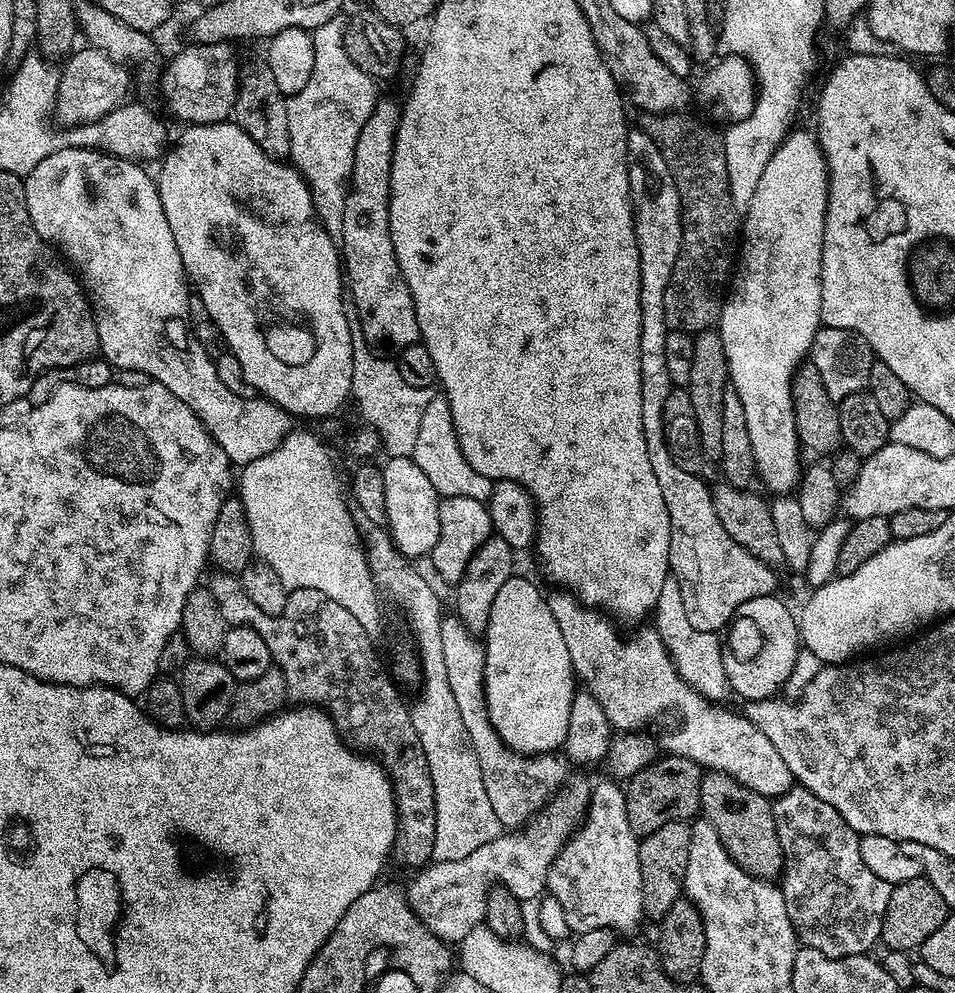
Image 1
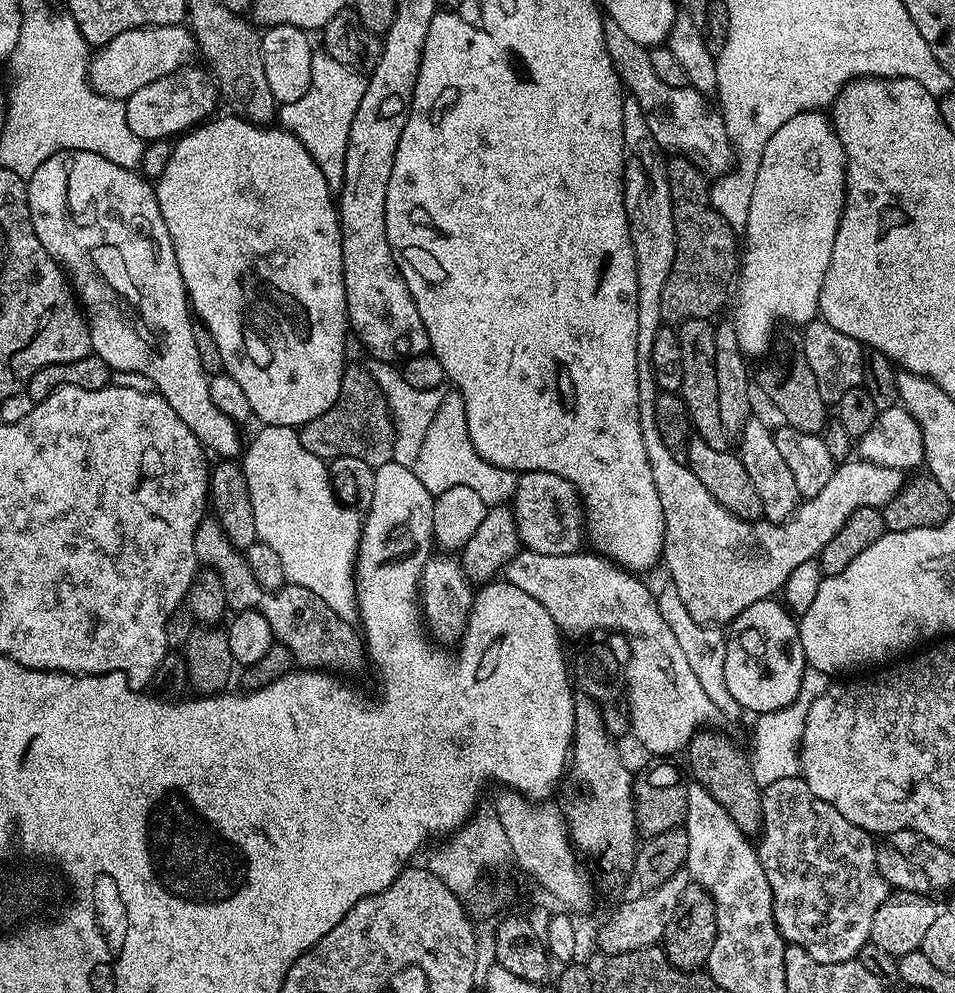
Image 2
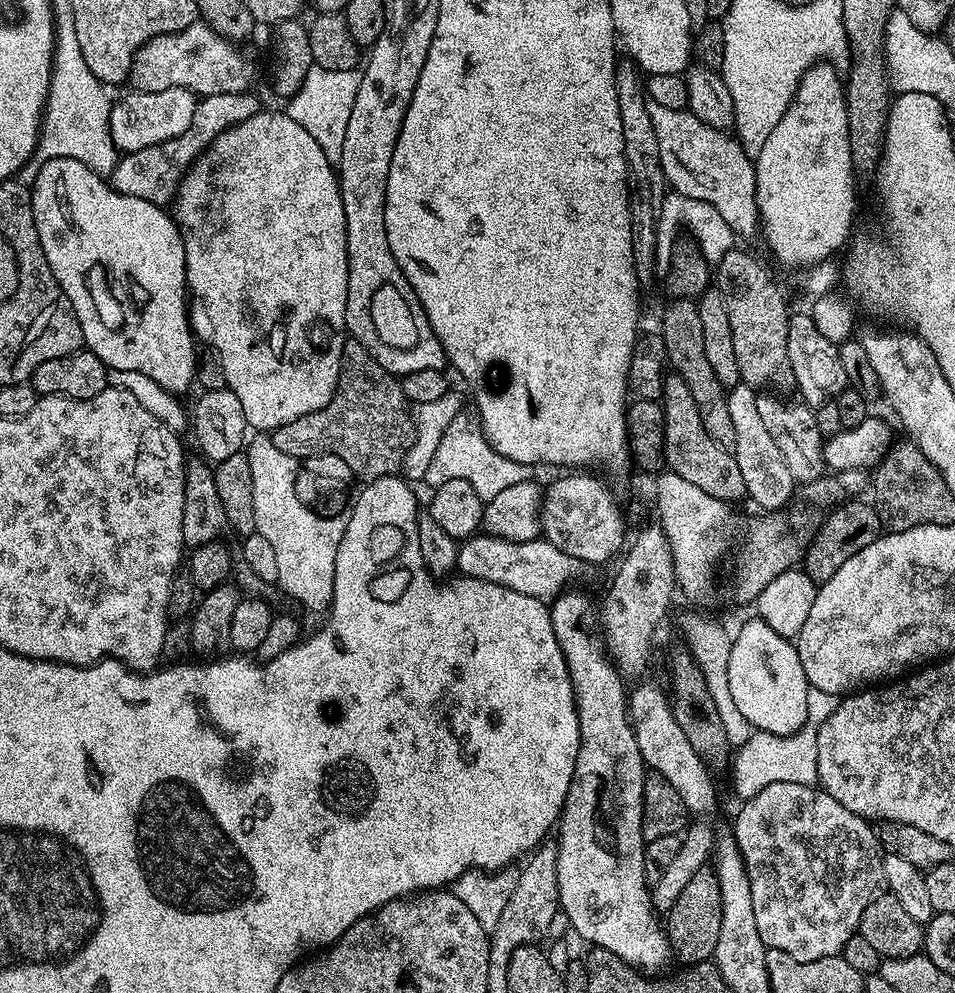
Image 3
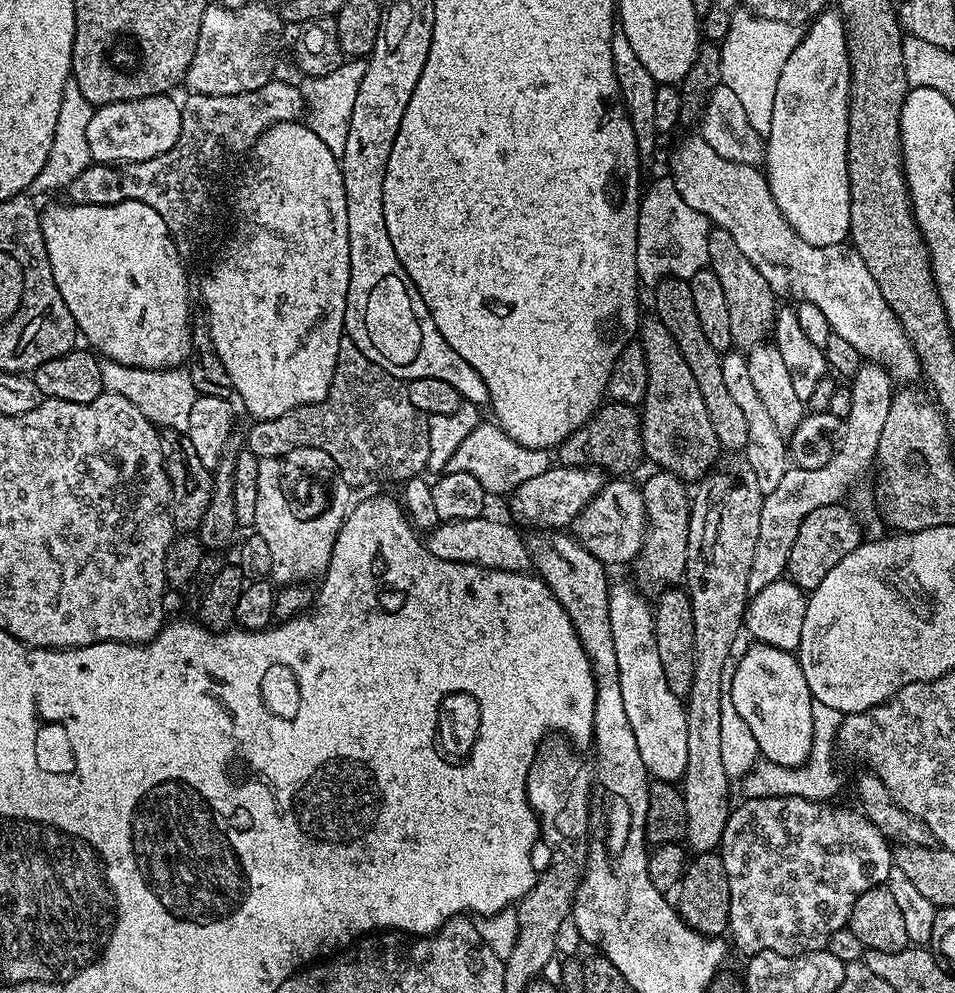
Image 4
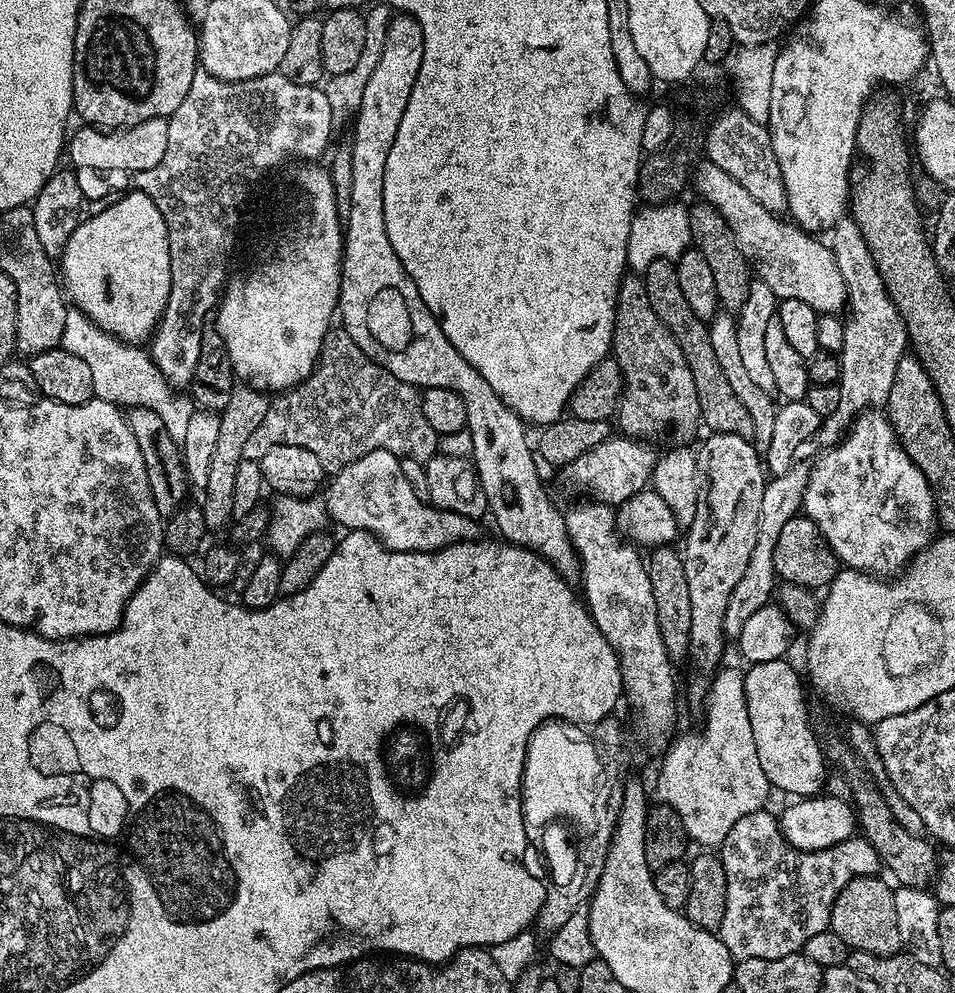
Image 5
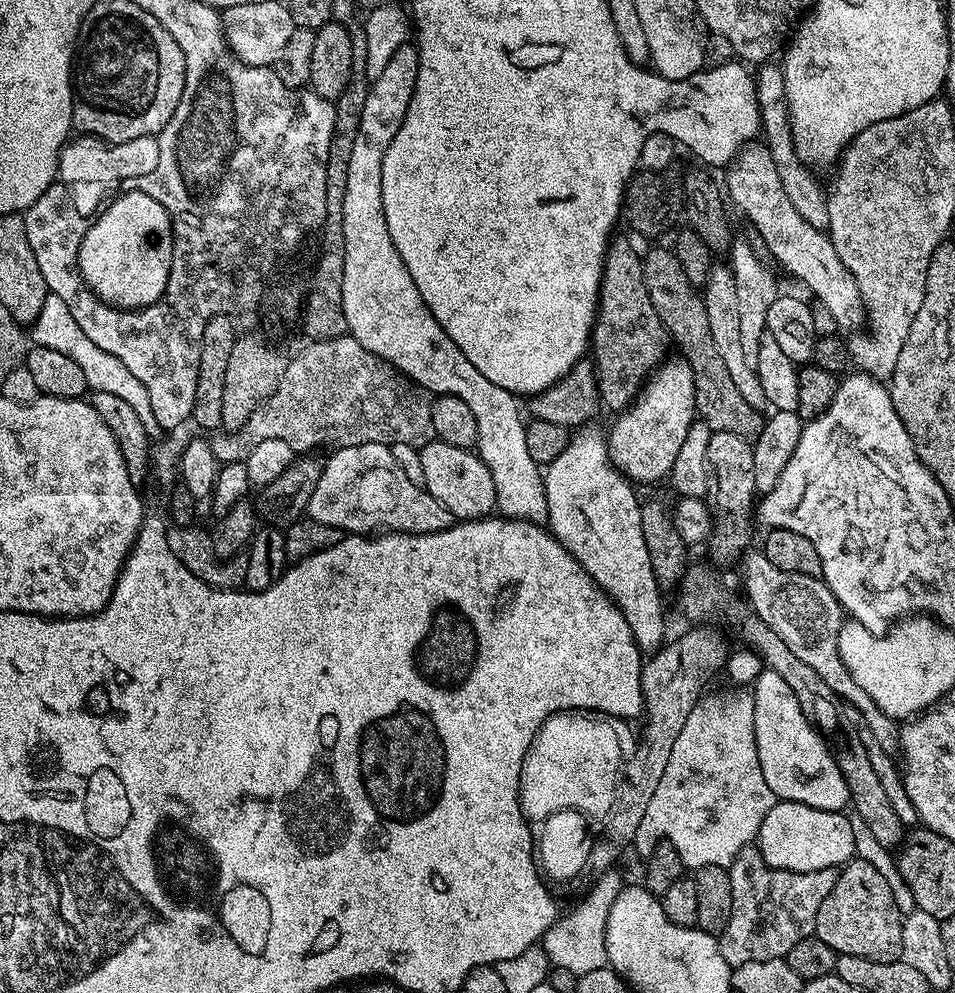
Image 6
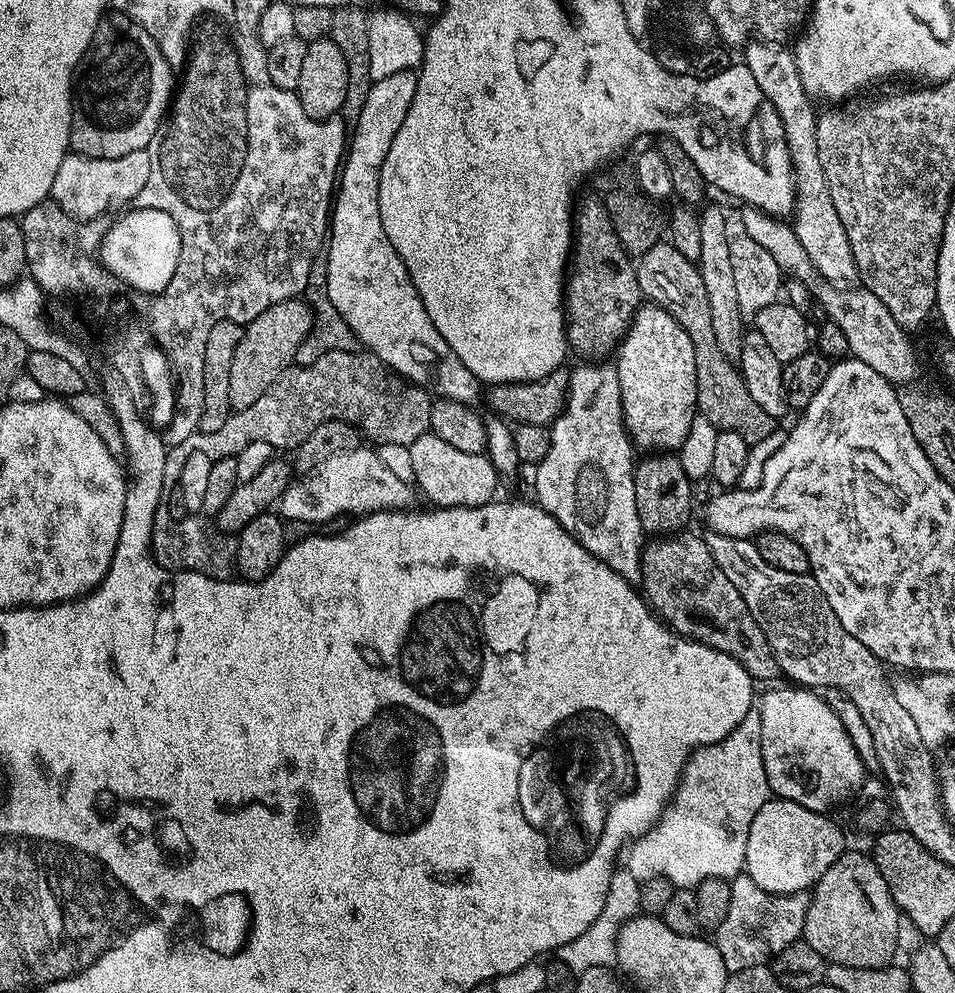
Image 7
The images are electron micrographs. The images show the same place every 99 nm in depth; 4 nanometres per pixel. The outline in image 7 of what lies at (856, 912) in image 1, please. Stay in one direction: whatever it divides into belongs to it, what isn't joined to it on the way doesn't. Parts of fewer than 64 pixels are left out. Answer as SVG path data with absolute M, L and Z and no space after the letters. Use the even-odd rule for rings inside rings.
M747 874L731 881L730 910L726 918L714 930L714 943L722 962L726 962L729 974L750 970L754 966L765 966L786 946L804 935L804 922L808 909L807 891L780 895L760 889Z

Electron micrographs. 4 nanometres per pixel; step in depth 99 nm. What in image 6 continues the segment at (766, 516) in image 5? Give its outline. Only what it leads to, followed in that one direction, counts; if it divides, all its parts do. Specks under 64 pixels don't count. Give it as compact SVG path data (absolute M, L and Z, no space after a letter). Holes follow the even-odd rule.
M712 626L689 627L689 632L682 633L673 644L665 643L660 651L651 653L643 661L640 669L640 679L644 686L644 714L650 714L654 718L652 728L648 728L648 736L652 736L652 742L646 750L653 756L654 762L658 762L661 766L666 762L670 750L674 750L674 742L678 739L682 726L686 726L686 718L690 718L690 710L694 710L697 700L701 699L700 679L703 676L714 675L719 668L721 671L728 663L730 649L724 641L723 634L708 627Z

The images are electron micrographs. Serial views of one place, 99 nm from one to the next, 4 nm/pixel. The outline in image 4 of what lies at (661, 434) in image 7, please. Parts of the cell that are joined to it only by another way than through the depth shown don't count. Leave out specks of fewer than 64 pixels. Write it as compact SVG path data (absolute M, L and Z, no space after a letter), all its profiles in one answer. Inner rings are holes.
M551 466L544 474L527 479L514 489L516 508L544 530L560 530L571 525L576 515L600 493L606 476L595 466Z

